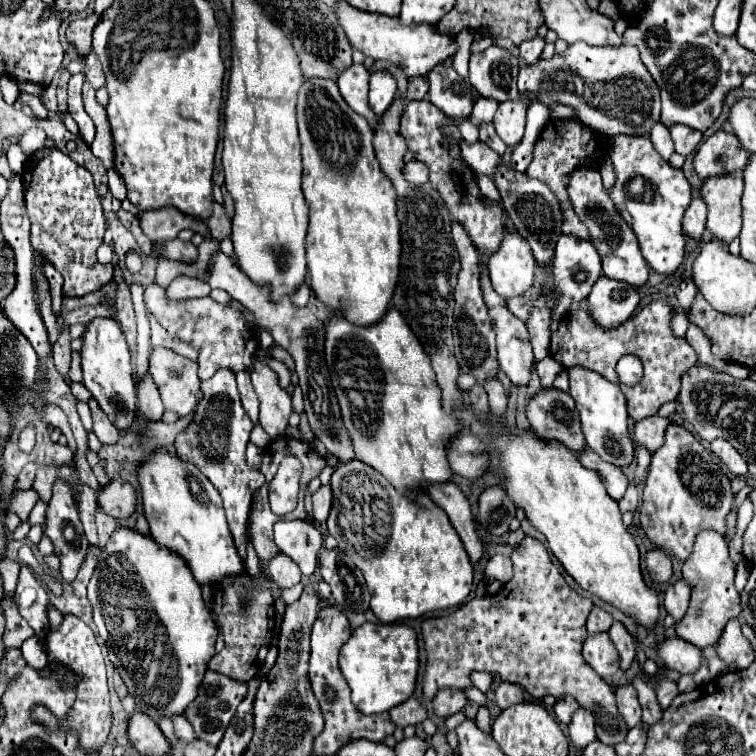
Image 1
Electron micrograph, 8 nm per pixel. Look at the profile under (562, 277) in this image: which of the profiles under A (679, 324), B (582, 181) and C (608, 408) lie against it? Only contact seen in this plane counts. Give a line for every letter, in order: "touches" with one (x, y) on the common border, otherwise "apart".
A: apart
B: touches (598, 253)
C: apart

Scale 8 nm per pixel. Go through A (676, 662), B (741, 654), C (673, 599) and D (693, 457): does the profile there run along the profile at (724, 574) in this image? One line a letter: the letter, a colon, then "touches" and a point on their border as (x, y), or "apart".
A: touches (689, 642)
B: touches (724, 628)
C: touches (689, 600)
D: touches (696, 536)

